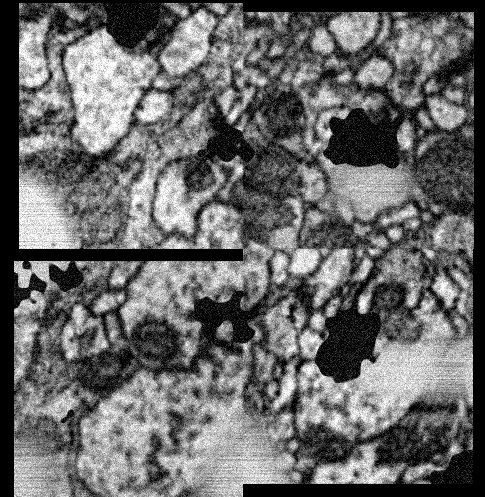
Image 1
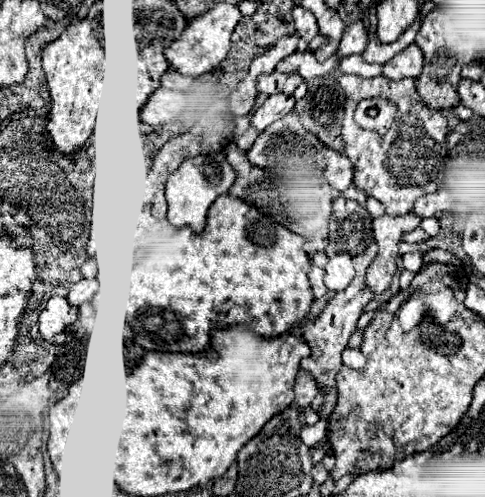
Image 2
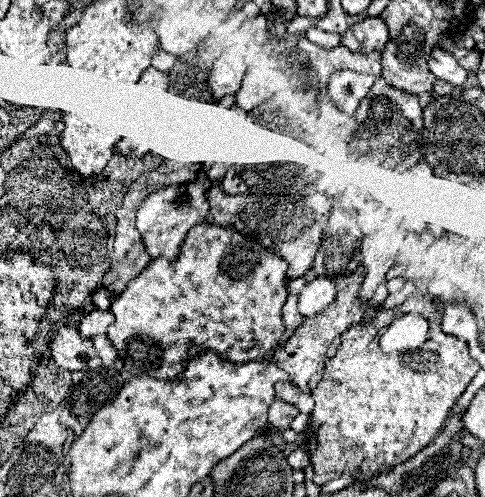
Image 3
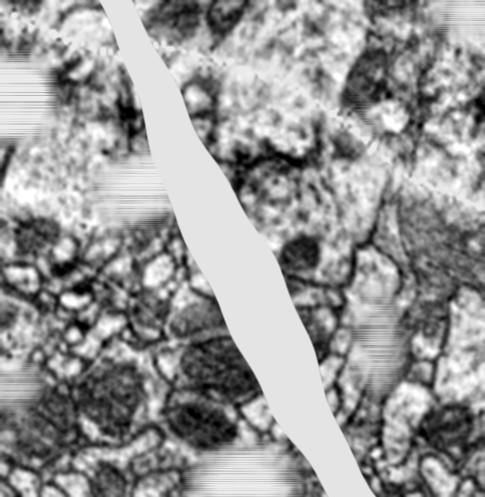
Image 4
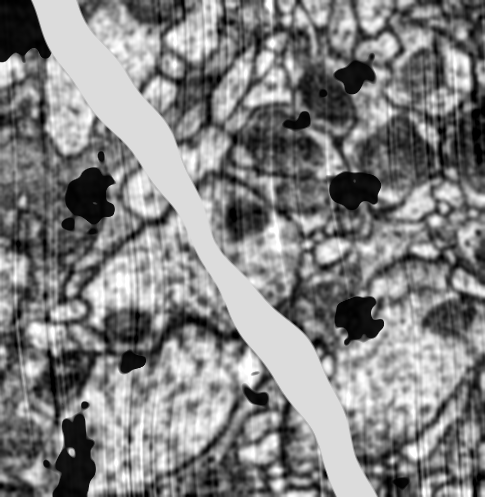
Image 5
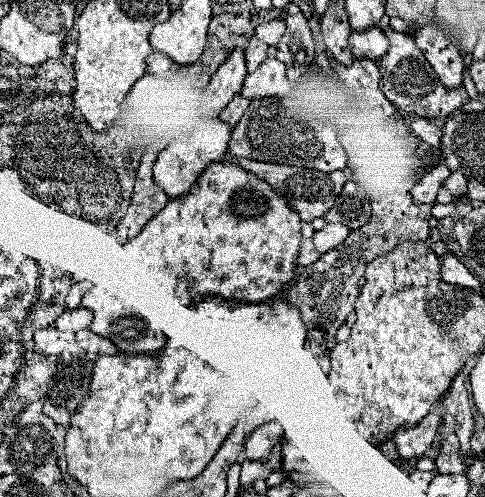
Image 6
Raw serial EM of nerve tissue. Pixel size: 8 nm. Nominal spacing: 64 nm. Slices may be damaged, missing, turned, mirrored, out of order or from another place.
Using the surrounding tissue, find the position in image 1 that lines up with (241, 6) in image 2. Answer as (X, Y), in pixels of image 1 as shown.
(221, 7)

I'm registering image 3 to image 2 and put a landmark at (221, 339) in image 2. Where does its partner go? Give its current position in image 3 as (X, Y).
(196, 368)

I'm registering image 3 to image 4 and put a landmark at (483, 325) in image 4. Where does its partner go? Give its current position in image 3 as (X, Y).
(82, 129)

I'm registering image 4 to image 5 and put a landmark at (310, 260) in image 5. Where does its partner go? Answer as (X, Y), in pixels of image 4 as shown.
(177, 256)

